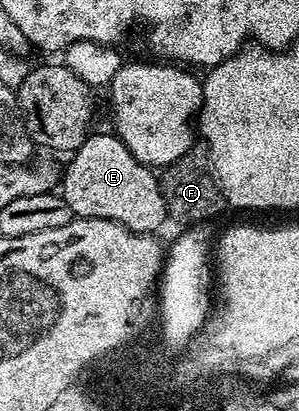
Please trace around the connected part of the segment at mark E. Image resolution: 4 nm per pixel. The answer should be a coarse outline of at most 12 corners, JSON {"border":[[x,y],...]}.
{"border":[[89,133],[62,170],[77,218],[136,234],[168,218],[161,179],[115,133]]}

